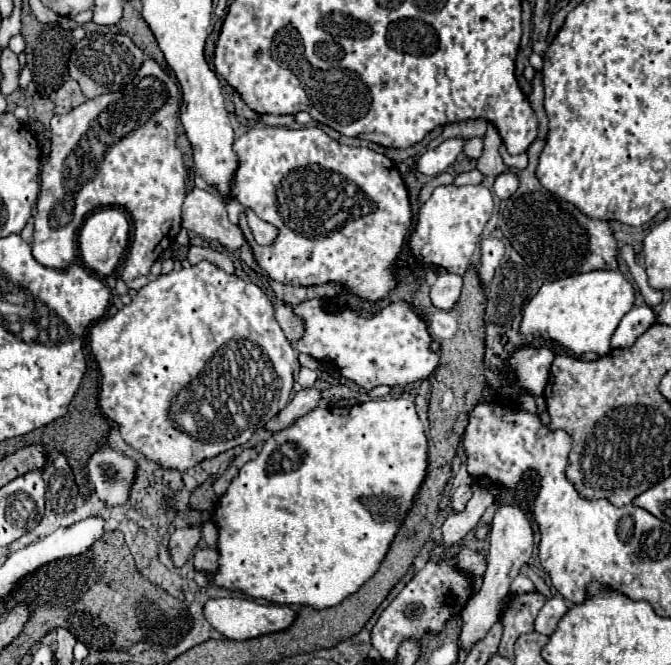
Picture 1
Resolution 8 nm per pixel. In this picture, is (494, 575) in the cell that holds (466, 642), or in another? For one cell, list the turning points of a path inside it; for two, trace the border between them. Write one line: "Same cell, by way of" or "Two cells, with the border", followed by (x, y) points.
Same cell, by way of (480, 608)

